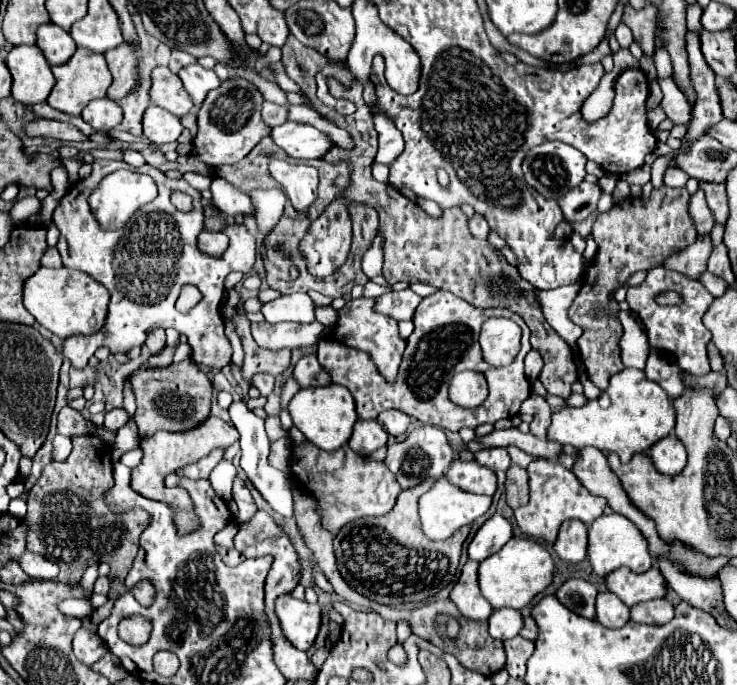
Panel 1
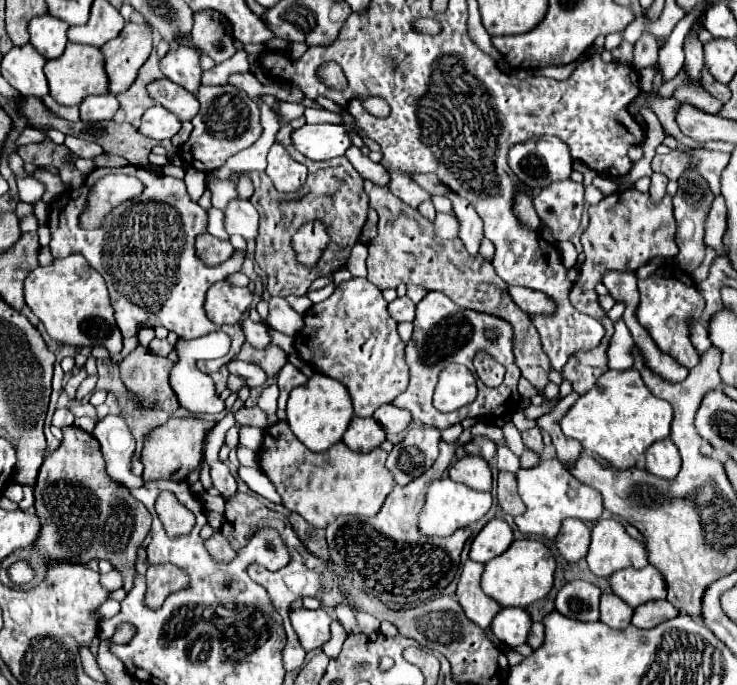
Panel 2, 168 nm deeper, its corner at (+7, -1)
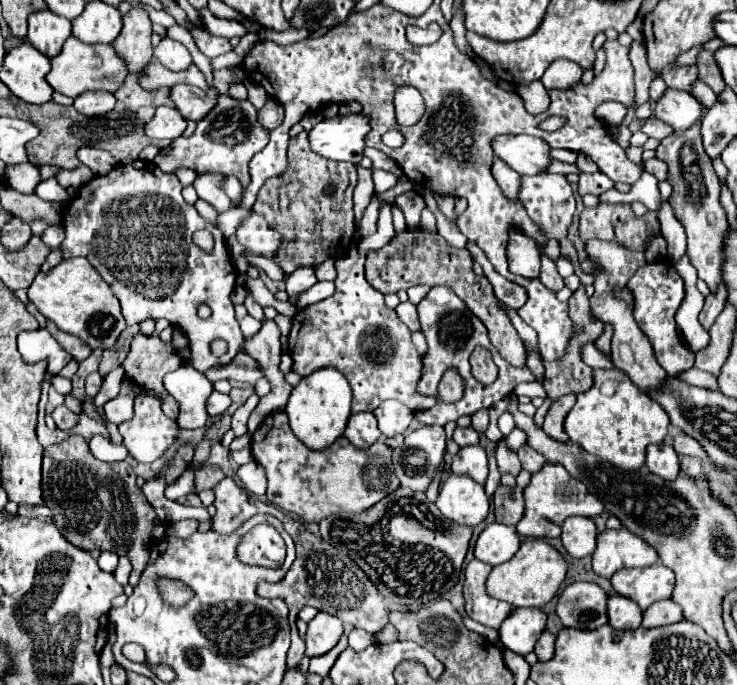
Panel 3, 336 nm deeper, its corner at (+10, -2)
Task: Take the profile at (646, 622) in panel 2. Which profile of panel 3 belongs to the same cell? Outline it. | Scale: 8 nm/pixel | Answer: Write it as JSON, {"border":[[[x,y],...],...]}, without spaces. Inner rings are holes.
{"border":[[[660,600],[654,602],[650,608],[642,614],[642,626],[644,628],[656,628],[656,626],[668,626],[682,620],[682,608],[672,600]]]}

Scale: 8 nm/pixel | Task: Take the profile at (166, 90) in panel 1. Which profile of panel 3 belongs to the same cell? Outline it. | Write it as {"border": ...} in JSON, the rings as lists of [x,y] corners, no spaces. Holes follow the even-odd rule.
{"border":[[[178,84],[170,88],[170,100],[186,120],[194,120],[194,122],[202,120],[214,108],[216,102],[204,90],[190,88],[188,84]]]}

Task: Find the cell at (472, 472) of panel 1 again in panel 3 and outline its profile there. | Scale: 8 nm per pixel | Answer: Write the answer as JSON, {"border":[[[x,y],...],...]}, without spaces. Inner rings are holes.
{"border":[[[464,446],[460,452],[454,456],[452,474],[458,476],[470,476],[478,484],[486,482],[488,476],[488,460],[486,460],[486,450],[482,446]]]}

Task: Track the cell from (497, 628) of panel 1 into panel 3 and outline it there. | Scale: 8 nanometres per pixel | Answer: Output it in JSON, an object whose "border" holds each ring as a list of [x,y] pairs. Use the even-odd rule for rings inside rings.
{"border":[[[514,608],[500,626],[500,642],[516,654],[528,654],[542,630],[546,628],[546,614],[540,608]]]}

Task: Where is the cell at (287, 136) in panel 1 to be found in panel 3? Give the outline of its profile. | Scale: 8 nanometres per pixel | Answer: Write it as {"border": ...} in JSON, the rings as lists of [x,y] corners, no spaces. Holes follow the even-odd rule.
{"border":[[[346,114],[318,122],[310,132],[310,148],[324,158],[358,164],[362,160],[364,136],[370,130],[366,116]]]}

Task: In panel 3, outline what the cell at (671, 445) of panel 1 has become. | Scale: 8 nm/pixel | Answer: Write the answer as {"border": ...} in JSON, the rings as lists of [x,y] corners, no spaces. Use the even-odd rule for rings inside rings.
{"border":[[[654,444],[646,450],[646,466],[652,474],[658,474],[664,480],[674,480],[680,472],[680,460],[672,446]]]}

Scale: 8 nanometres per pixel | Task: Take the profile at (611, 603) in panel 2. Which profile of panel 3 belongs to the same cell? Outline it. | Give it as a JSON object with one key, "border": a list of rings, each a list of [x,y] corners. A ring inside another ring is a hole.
{"border":[[[618,594],[608,598],[608,624],[616,630],[638,628],[642,622],[642,610],[628,598]]]}

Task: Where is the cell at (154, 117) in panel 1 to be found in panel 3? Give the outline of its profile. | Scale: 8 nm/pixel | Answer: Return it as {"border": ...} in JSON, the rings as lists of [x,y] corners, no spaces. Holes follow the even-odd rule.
{"border":[[[158,106],[156,114],[152,120],[146,122],[146,134],[150,138],[166,138],[166,140],[176,140],[182,136],[186,128],[186,120],[180,116],[180,112],[172,106]]]}

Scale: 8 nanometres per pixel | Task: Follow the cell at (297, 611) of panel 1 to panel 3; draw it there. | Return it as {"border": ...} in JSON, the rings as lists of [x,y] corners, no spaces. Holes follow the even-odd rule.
{"border":[[[318,612],[316,618],[308,622],[306,630],[306,656],[322,656],[330,652],[336,642],[342,636],[342,622],[340,618],[328,614],[328,612]]]}

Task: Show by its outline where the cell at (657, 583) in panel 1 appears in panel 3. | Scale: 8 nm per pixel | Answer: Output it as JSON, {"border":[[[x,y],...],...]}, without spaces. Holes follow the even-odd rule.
{"border":[[[656,562],[648,568],[618,570],[610,582],[620,596],[634,600],[642,610],[646,610],[652,602],[670,598],[674,588],[674,574],[670,568]]]}

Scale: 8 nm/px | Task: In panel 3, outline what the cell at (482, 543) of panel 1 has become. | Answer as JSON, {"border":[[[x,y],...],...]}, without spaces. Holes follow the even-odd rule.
{"border":[[[494,522],[486,526],[478,536],[474,556],[490,566],[496,566],[510,560],[518,548],[520,548],[520,536],[516,534],[514,526]]]}

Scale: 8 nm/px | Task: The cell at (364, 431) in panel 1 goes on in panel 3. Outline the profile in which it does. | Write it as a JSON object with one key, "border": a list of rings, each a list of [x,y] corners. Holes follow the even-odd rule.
{"border":[[[372,412],[352,414],[348,420],[348,426],[344,430],[344,436],[360,450],[370,448],[378,438],[382,438],[382,432],[378,430],[376,418]]]}

